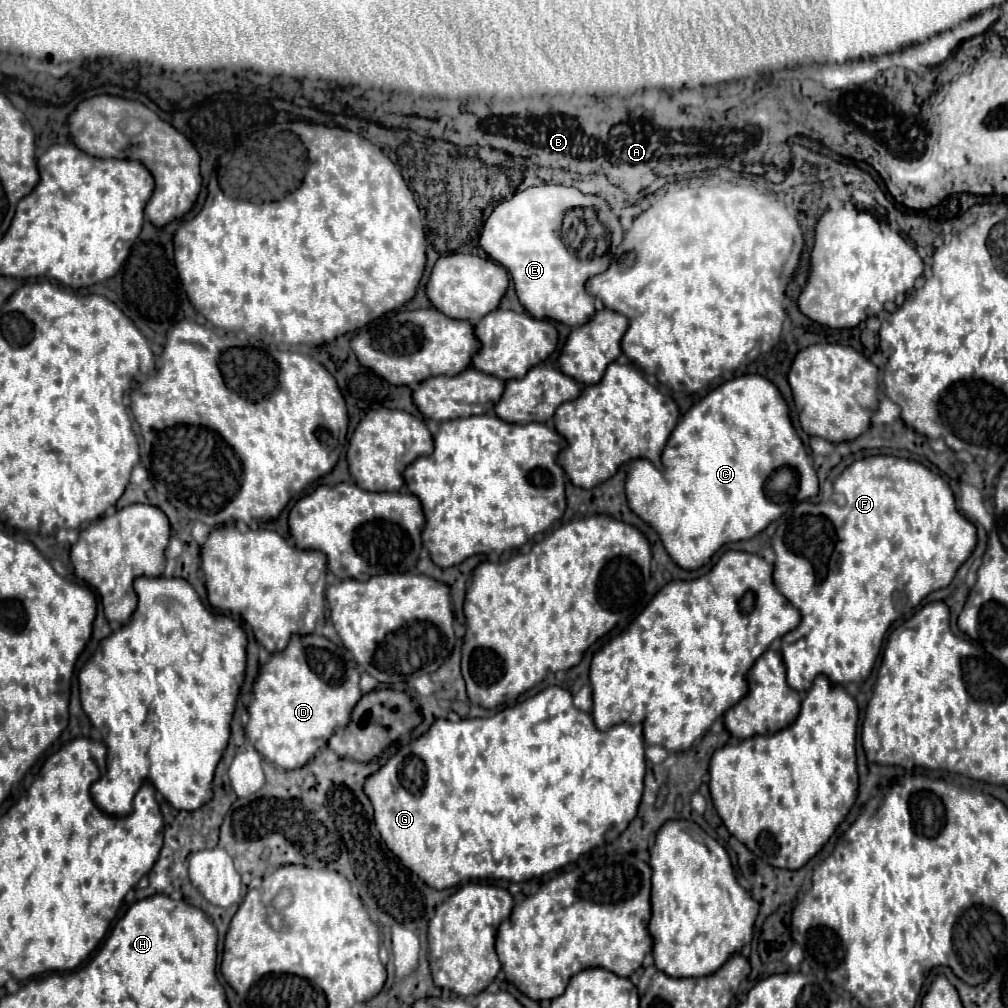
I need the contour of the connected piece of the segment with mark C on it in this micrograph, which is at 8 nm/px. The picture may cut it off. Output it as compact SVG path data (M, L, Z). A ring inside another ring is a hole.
M761 375L735 377L709 391L679 419L669 435L659 463L635 459L629 463L625 479L629 507L659 533L663 547L683 569L699 569L725 543L755 537L771 521L791 511L795 503L815 497L817 491L819 485L813 461L793 429L787 403L783 401L779 389ZM779 467L791 467L799 481L793 483L793 489L785 491L785 497L767 497L765 483Z

